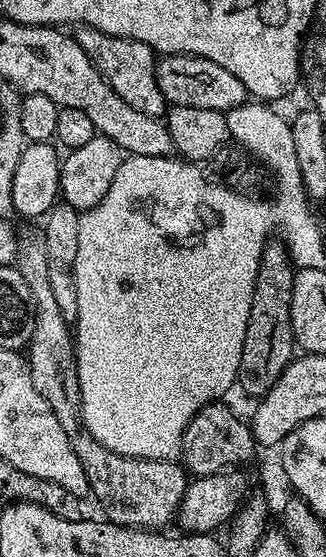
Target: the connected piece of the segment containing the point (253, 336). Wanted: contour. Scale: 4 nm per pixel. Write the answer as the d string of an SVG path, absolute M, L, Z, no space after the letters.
M280 240L265 242L264 251L260 253L258 276L252 279L254 296L250 304L250 320L246 320L246 340L242 340L242 360L238 379L239 389L244 389L252 400L263 398L265 392L274 388L274 384L297 353L296 337L290 320L293 277L294 263L287 245Z

